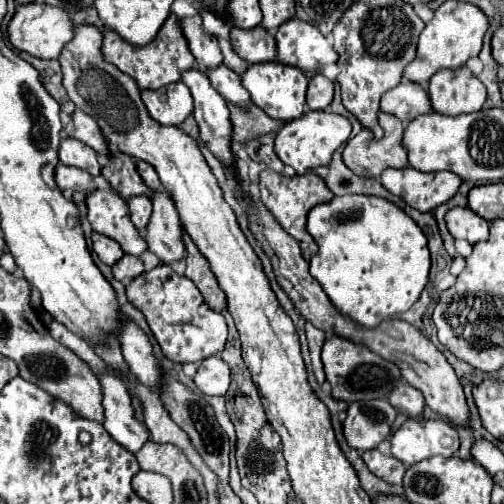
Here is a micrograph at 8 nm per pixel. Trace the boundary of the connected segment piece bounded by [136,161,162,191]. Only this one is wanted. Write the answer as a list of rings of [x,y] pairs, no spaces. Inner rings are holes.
[[[138,161],[138,163],[136,163],[136,169],[138,169],[140,177],[144,179],[146,187],[150,187],[150,189],[154,189],[154,191],[162,191],[162,183],[160,183],[160,179],[158,179],[156,171],[154,171],[154,169],[152,169],[148,163]]]

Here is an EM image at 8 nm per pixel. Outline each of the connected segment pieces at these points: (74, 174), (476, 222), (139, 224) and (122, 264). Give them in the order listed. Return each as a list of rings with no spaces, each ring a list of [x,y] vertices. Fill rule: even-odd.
[[[58,165],[56,167],[56,183],[60,189],[72,189],[72,191],[84,191],[90,193],[94,187],[94,183],[90,181],[88,171],[78,169],[78,167],[66,167],[66,165]]]
[[[454,207],[446,213],[446,227],[454,239],[466,239],[468,243],[478,243],[488,239],[490,221],[478,217],[468,207]]]
[[[136,195],[132,201],[128,201],[128,207],[130,207],[132,223],[136,225],[138,231],[144,233],[148,221],[150,221],[150,215],[152,215],[152,203],[150,203],[150,199],[144,197],[144,195]]]
[[[124,255],[120,261],[116,261],[112,265],[112,273],[118,281],[126,281],[126,279],[134,279],[140,273],[144,273],[144,265],[140,261],[140,257],[132,257],[132,255]]]

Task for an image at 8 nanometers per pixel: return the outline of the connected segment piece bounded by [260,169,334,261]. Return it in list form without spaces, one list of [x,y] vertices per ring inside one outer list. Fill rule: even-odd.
[[[266,169],[260,173],[260,199],[262,199],[262,203],[278,219],[282,229],[286,233],[290,233],[300,243],[302,255],[306,261],[310,261],[310,257],[318,251],[318,245],[314,243],[312,235],[306,231],[306,215],[312,207],[316,207],[318,203],[328,203],[332,197],[334,197],[332,191],[328,191],[326,183],[314,171],[306,171],[304,175],[294,175],[294,177],[274,173],[272,169]]]

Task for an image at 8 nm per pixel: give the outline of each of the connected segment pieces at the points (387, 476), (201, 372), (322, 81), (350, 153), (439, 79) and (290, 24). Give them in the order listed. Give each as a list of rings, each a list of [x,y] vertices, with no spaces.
[[[372,449],[372,451],[366,451],[362,455],[362,459],[378,479],[384,479],[386,483],[392,483],[392,485],[402,483],[406,467],[404,467],[404,463],[400,463],[392,455],[384,455],[378,449]]]
[[[212,355],[204,359],[198,367],[194,383],[204,395],[224,395],[230,385],[228,365],[220,355]]]
[[[322,73],[314,75],[308,87],[308,107],[314,111],[328,109],[328,105],[332,103],[332,93],[334,93],[334,83]]]
[[[380,113],[378,115],[378,123],[382,125],[384,129],[384,137],[380,141],[374,139],[372,131],[370,129],[362,129],[354,139],[350,139],[344,147],[344,153],[342,153],[342,159],[346,163],[346,167],[350,171],[354,171],[356,175],[360,177],[380,177],[380,173],[388,167],[392,169],[404,169],[404,165],[408,165],[408,159],[406,159],[406,153],[404,153],[404,147],[402,147],[402,133],[404,133],[404,125],[400,119],[396,119],[394,115],[388,115],[388,113]]]
[[[468,67],[444,69],[432,75],[428,95],[436,113],[456,117],[480,111],[486,101],[486,87],[468,71]]]
[[[290,19],[282,23],[276,33],[276,61],[298,67],[302,71],[320,71],[328,63],[338,61],[338,53],[328,39],[310,23]]]

